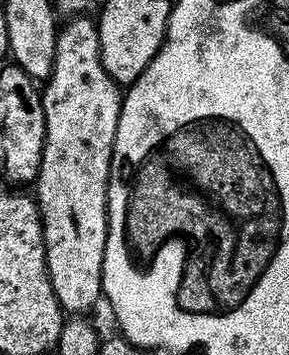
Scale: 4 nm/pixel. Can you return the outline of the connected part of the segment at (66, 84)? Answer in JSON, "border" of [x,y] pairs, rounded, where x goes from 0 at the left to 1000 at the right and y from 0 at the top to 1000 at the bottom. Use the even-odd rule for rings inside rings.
{"border":[[[304,45],[239,48],[249,54],[225,73],[218,65],[194,99],[187,192],[145,242],[159,383],[145,462],[118,515],[125,583],[138,589],[138,628],[152,645],[166,786],[211,873],[249,890],[301,887],[301,873],[353,839],[353,755],[374,662],[374,487],[422,285],[419,245],[377,214],[346,166],[332,62],[291,48]]]}

